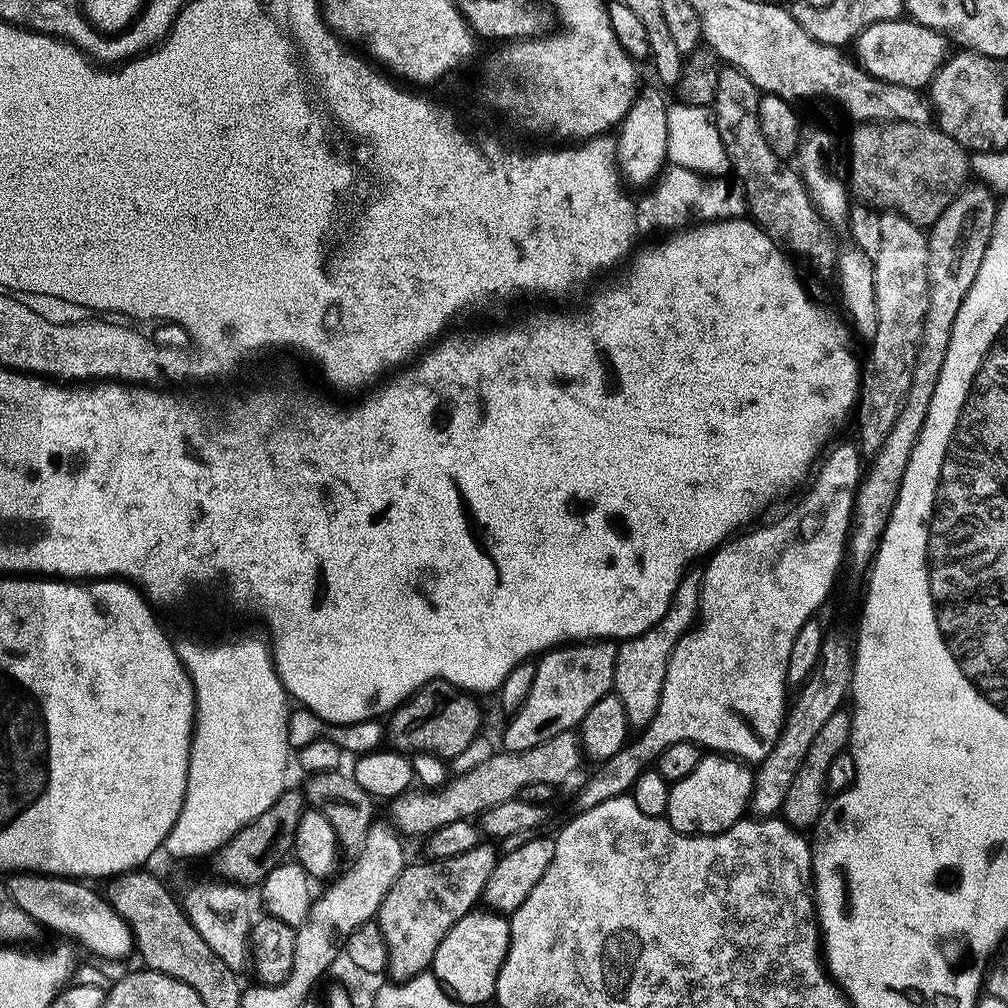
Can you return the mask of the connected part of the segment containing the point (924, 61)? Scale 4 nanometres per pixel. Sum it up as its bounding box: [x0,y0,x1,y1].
[854,18,950,90]

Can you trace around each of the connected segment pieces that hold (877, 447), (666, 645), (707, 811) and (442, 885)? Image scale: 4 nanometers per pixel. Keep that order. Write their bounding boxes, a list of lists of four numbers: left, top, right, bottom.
[[858,210,930,458],[614,571,703,730],[666,754,756,836],[378,844,498,982]]

